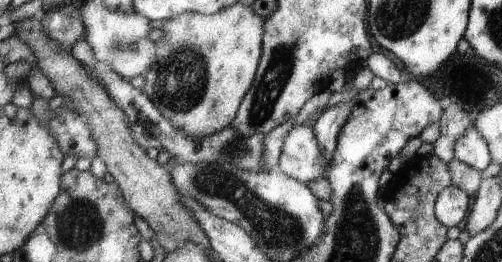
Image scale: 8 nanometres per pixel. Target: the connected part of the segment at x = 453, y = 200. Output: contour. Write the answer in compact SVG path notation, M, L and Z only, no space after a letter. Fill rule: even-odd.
M454 184L444 188L435 201L435 216L447 227L458 227L468 209L471 209L470 197Z

